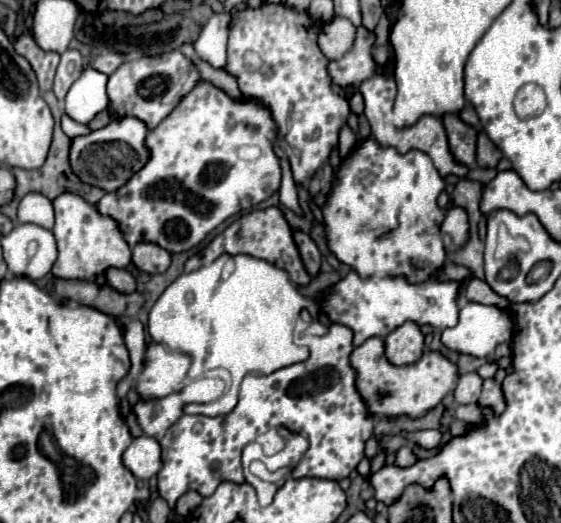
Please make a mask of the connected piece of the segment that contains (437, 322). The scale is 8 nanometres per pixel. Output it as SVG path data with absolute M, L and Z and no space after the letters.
M350 272L340 280L328 294L322 304L322 312L328 314L332 322L344 324L354 332L354 346L360 346L372 336L386 338L388 332L400 324L412 320L418 326L430 324L432 328L450 328L458 322L458 288L460 282L438 282L436 274L432 280L422 284L408 284L406 278L360 278L356 272Z

